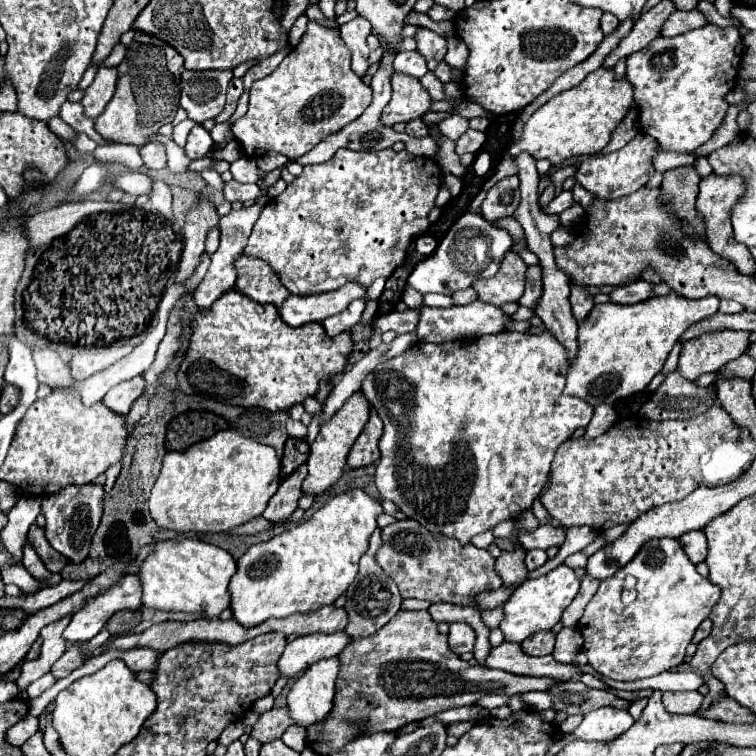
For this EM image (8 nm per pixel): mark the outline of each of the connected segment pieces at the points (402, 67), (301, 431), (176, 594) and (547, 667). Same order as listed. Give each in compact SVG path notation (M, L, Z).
M414 50L414 52L398 52L394 56L394 70L414 76L414 78L422 78L428 70L426 70L426 60Z
M288 418L286 422L286 430L292 438L306 438L306 426L302 422L294 422L292 418Z
M198 538L158 540L154 542L152 552L142 562L138 572L142 586L142 606L166 612L202 612L208 620L214 620L222 610L228 608L230 594L226 594L226 586L234 576L234 570L234 558L214 544L202 542Z
M502 642L500 646L492 646L486 658L488 668L498 668L512 674L524 674L524 676L550 676L550 678L562 678L562 680L574 680L580 676L580 670L568 664L558 664L552 656L528 656L522 652L520 644L514 642Z

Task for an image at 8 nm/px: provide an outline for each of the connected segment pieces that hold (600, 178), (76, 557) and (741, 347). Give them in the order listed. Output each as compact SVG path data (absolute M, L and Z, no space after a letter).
M638 134L632 142L628 142L622 150L600 156L600 158L586 158L580 162L578 172L576 172L576 182L586 188L588 192L594 194L594 198L600 200L614 200L620 196L626 196L630 192L636 192L638 188L646 186L646 182L652 178L654 174L654 166L652 166L652 158L658 154L656 152L656 142L646 136L646 134Z
M92 482L86 486L66 486L56 494L44 496L42 500L42 514L46 516L46 526L44 526L46 540L72 564L80 564L88 556L90 540L100 524L100 516L104 510L102 498L104 498L104 488Z
M720 330L702 334L684 342L678 360L678 372L686 380L696 380L706 372L718 372L730 360L742 356L748 348L748 332Z

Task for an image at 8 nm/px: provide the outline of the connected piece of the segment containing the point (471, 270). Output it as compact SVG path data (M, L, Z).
M468 212L468 214L460 216L448 228L446 236L438 242L436 250L414 266L408 282L420 294L438 292L438 294L450 296L456 290L470 288L470 282L474 282L474 278L490 278L498 270L498 266L500 266L504 254L510 250L510 246L512 246L512 238L504 228L492 226L480 214Z

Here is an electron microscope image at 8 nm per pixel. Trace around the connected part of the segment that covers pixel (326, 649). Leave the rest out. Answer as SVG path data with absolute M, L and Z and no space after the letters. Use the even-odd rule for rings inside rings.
M346 632L298 636L292 642L288 642L284 648L284 654L278 662L280 674L286 678L294 678L296 674L304 672L314 662L322 658L338 656L350 642L352 638L346 636Z

